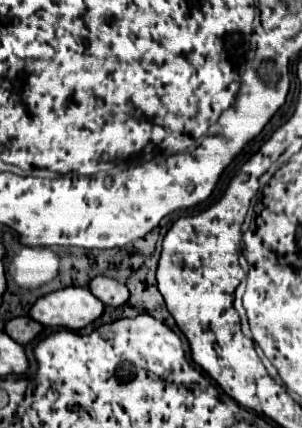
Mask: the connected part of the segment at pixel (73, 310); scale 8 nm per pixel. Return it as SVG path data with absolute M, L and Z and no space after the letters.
M66 287L40 297L34 303L30 317L44 327L80 331L94 323L102 313L104 305L88 291L88 287Z

